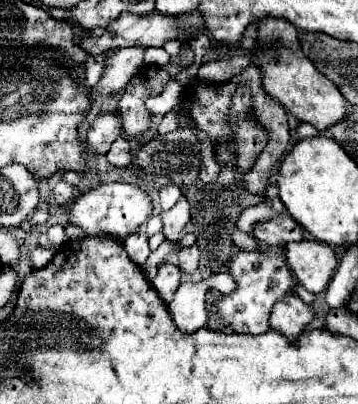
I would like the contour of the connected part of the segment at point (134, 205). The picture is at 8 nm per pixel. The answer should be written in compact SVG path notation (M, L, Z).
M99 184L91 190L79 192L73 202L67 208L69 224L81 228L87 236L99 234L99 232L111 232L113 236L129 236L133 234L149 216L151 216L151 200L147 192L137 188L135 184Z

